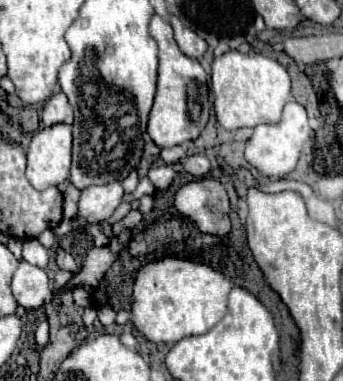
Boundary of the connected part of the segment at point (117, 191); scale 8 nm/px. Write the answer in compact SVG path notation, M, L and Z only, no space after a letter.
M119 181L105 183L105 185L91 185L81 193L79 215L89 223L107 221L123 201L123 195L125 193Z

